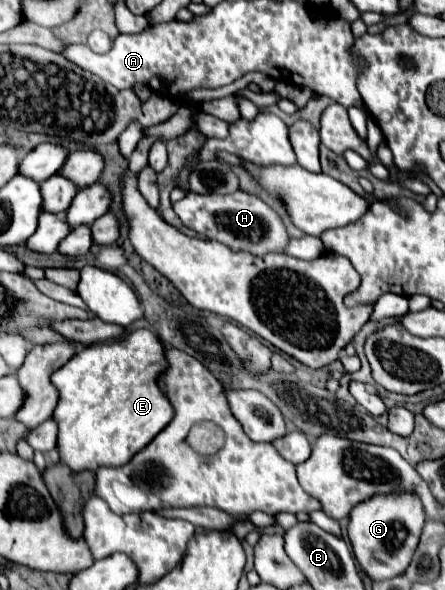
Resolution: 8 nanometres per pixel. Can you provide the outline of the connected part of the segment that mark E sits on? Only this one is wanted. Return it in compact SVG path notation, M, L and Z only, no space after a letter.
M135 330L123 340L91 344L81 348L65 366L61 366L53 374L53 386L57 386L59 402L53 412L53 420L57 422L57 450L61 462L69 466L75 474L81 470L97 472L101 466L123 466L133 454L141 452L173 418L173 408L165 394L157 386L157 374L165 370L161 340L149 330Z

